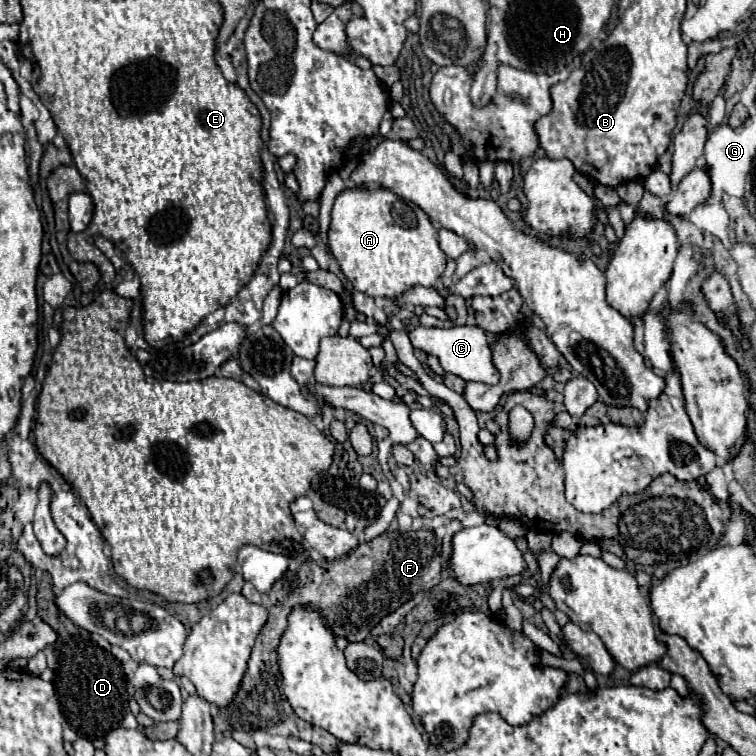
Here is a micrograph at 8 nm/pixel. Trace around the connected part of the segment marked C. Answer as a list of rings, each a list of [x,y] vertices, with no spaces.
[[[462,325],[462,327],[450,327],[450,329],[424,329],[424,327],[414,327],[410,333],[410,341],[414,347],[432,353],[440,359],[444,371],[460,375],[466,381],[478,381],[486,385],[496,385],[498,381],[498,371],[492,365],[492,351],[486,341],[484,329],[478,325]]]

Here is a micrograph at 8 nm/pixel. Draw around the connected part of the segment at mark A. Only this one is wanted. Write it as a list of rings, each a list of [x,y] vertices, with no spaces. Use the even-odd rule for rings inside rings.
[[[356,187],[338,193],[332,207],[328,231],[330,251],[354,289],[370,297],[392,299],[414,285],[432,287],[446,269],[446,255],[438,247],[438,231],[430,219],[418,213],[418,223],[404,227],[392,217],[394,201],[400,201],[400,197],[388,189]]]

